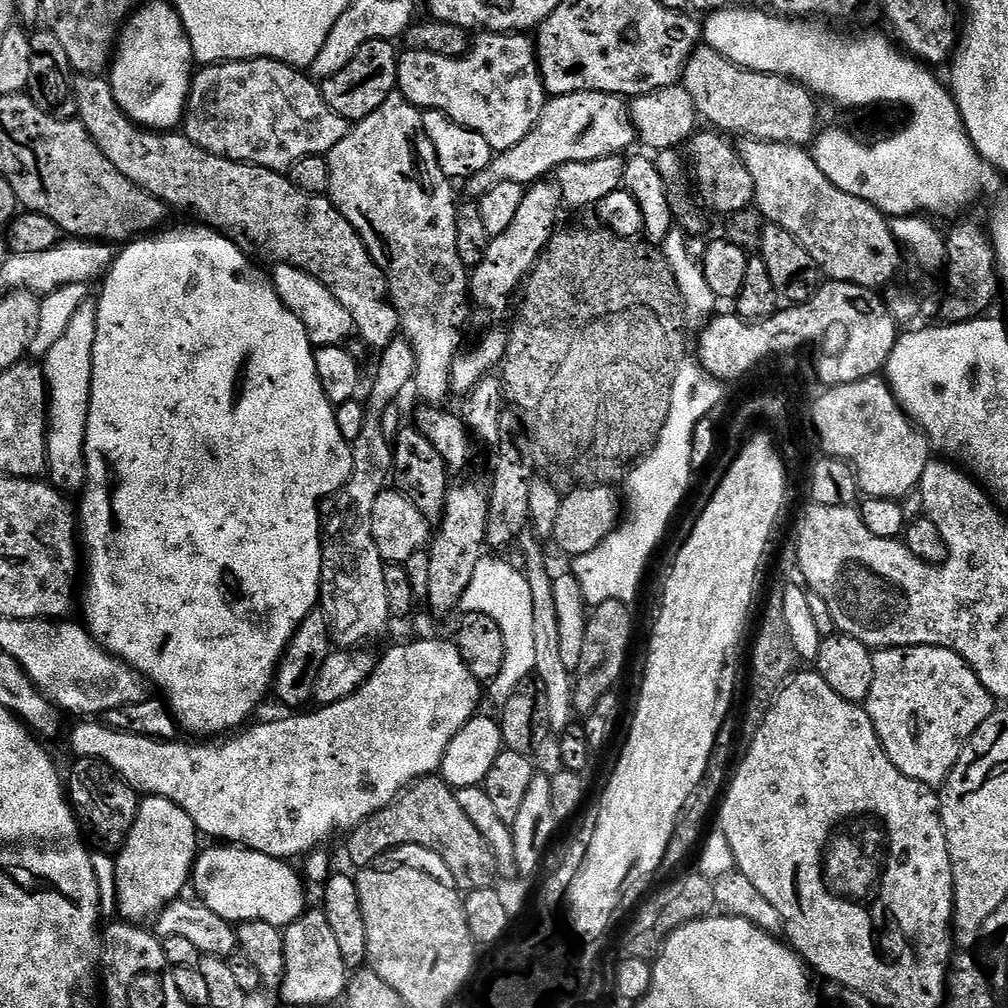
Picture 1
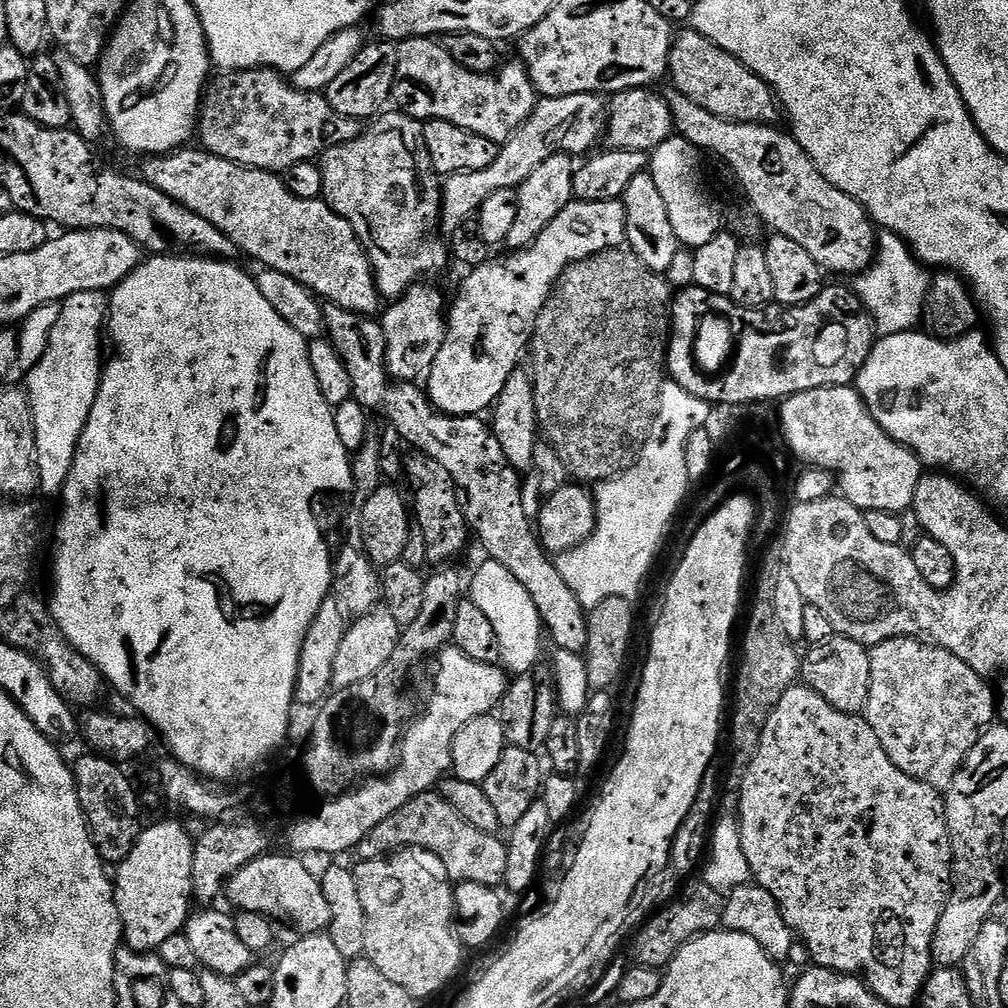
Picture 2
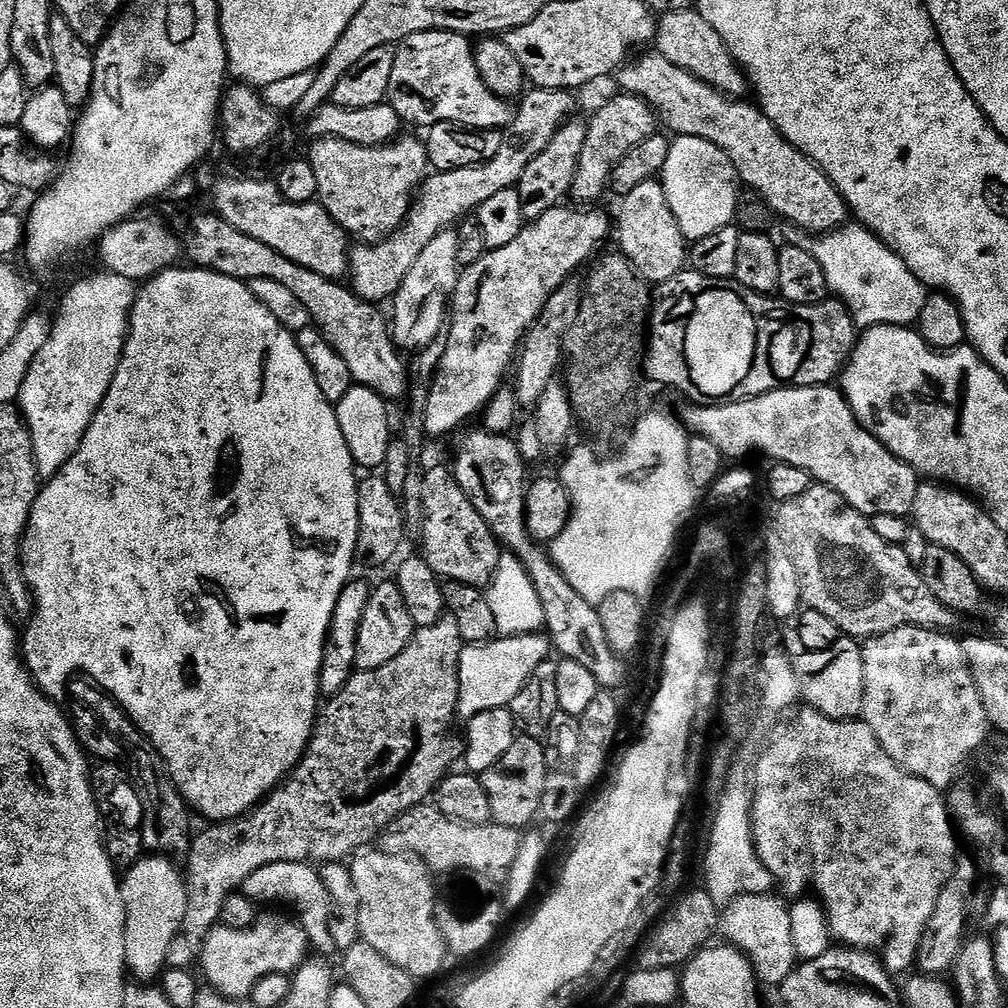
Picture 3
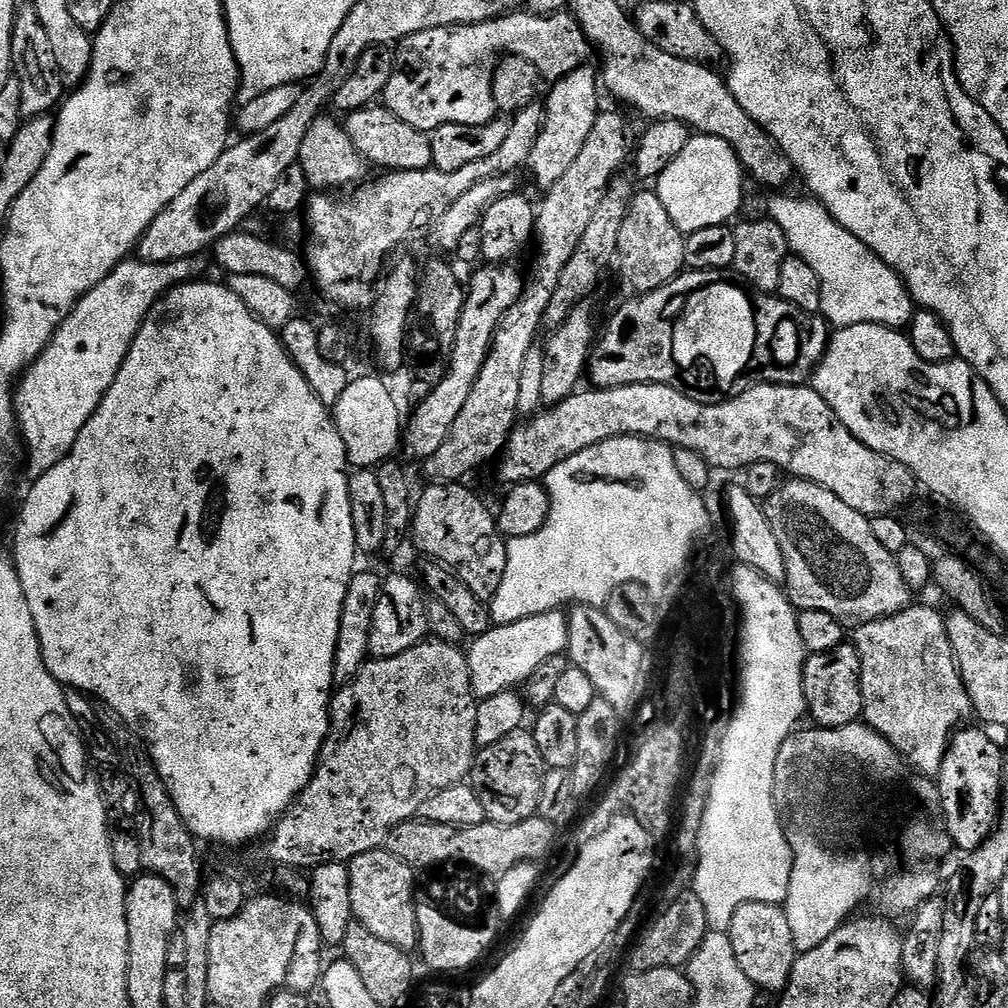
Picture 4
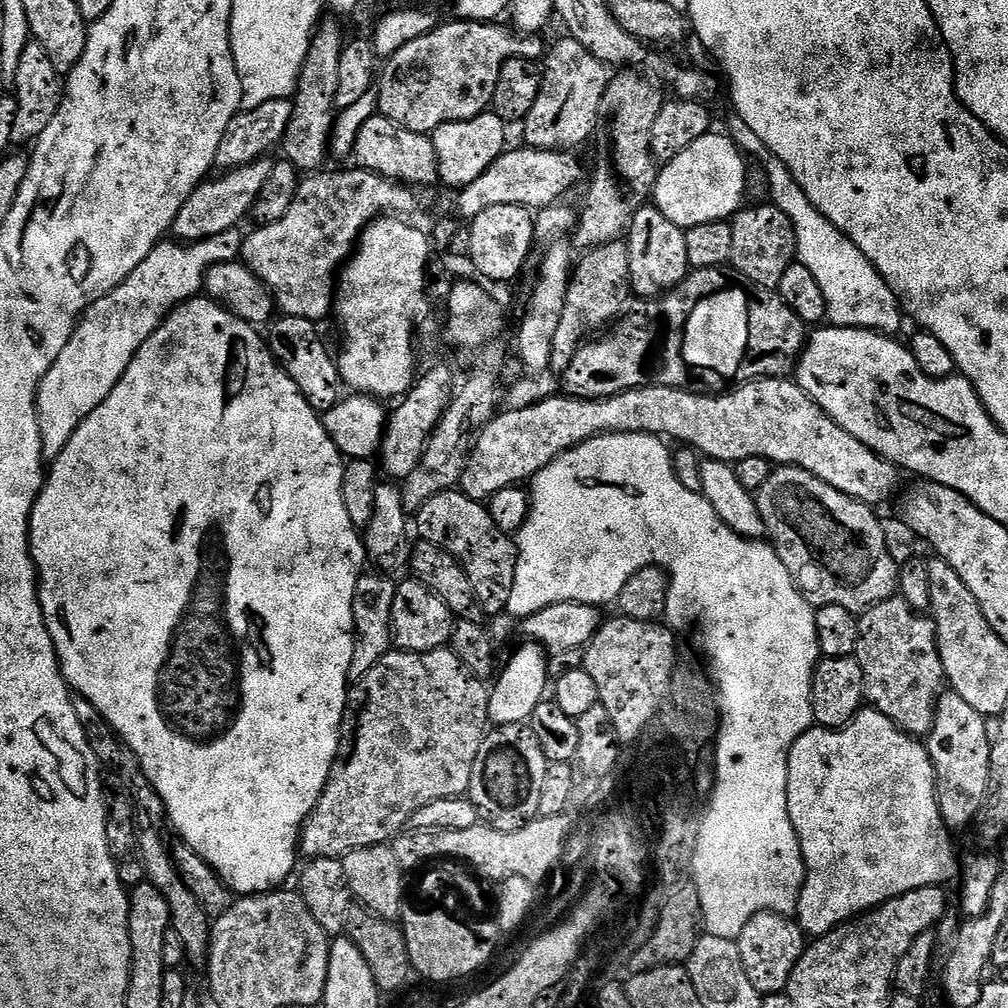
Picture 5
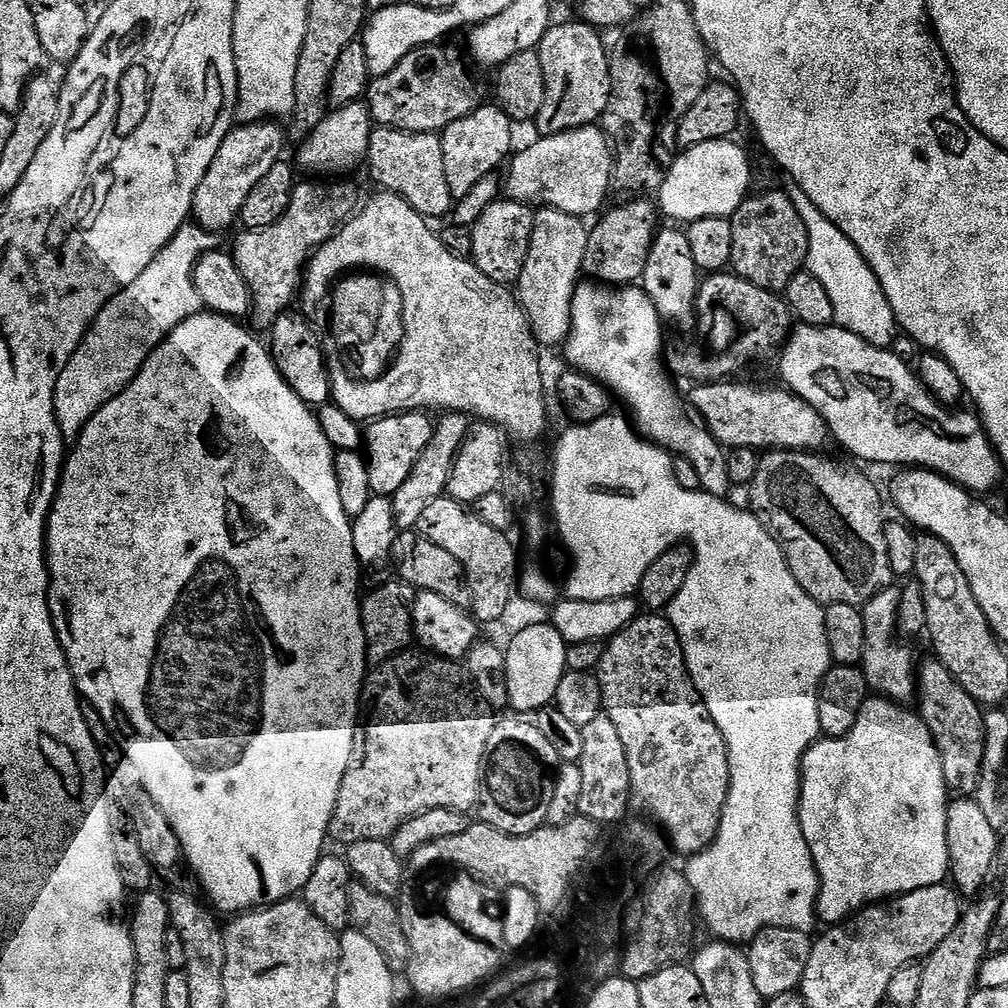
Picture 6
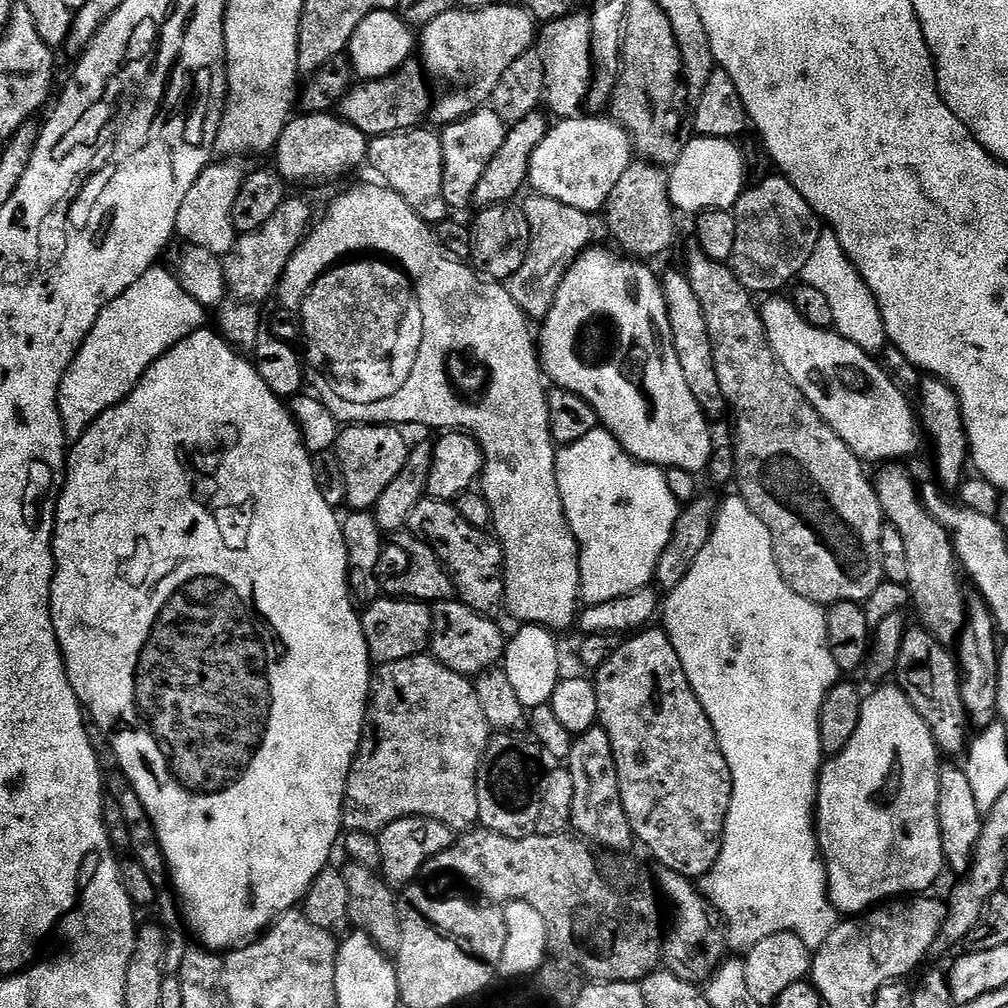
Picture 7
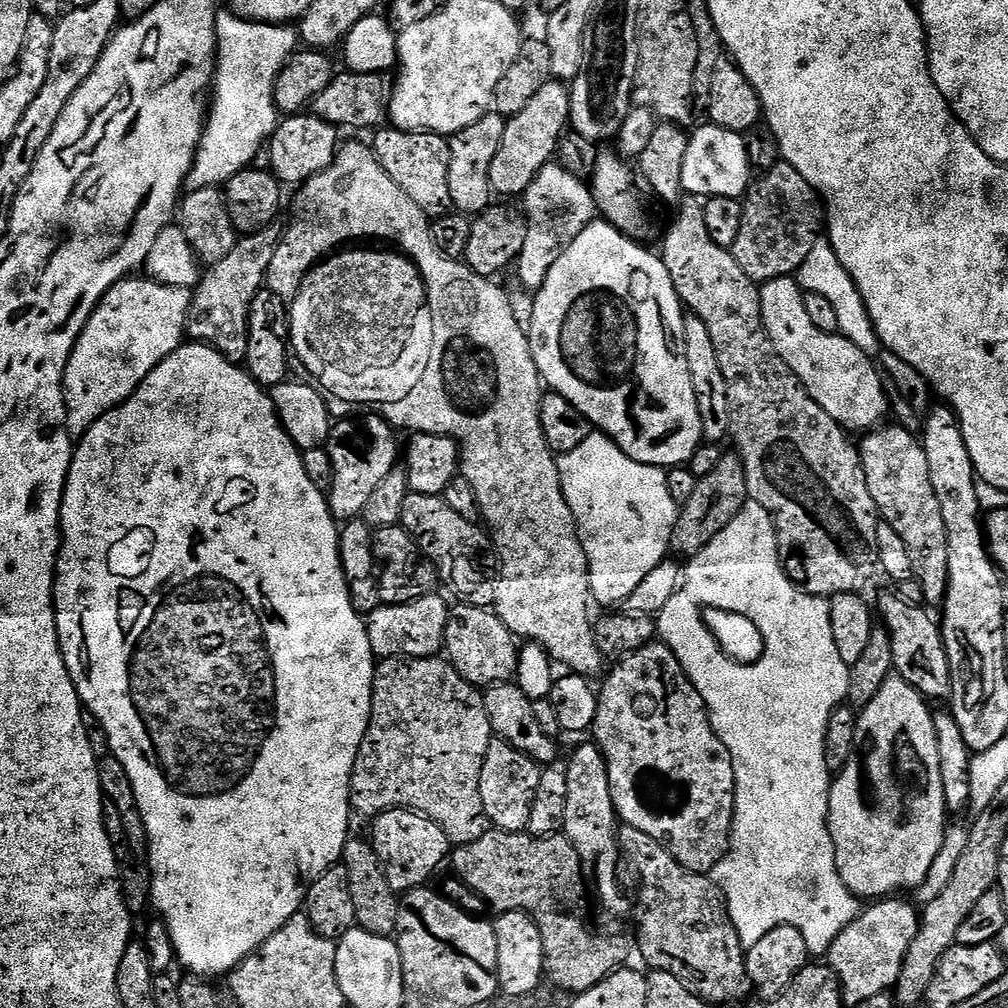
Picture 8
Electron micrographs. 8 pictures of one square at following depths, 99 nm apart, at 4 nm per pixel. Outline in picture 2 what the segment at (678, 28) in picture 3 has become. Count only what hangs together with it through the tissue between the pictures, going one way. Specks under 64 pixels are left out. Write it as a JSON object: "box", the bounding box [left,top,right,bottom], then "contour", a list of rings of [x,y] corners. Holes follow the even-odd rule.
{"box":[668,26,782,125],"contour":[[[691,26],[685,28],[685,32],[675,33],[668,59],[670,80],[676,83],[673,84],[675,91],[683,93],[695,104],[723,120],[775,125],[776,119],[781,119],[782,108],[772,87],[761,76],[750,71],[741,60],[710,42],[710,38]]]}

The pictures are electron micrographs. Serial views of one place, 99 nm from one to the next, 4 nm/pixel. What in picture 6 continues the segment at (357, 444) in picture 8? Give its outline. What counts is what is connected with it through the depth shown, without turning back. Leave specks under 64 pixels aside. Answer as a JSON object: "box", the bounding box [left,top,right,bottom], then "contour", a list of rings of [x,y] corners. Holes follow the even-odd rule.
{"box":[362,410,434,497],"contour":[[[409,410],[395,416],[383,416],[381,420],[367,425],[362,448],[366,453],[370,486],[375,495],[392,497],[398,486],[406,482],[410,470],[414,470],[414,462],[422,458],[422,450],[426,450],[426,442],[430,442],[434,427],[433,421],[428,421],[423,415],[423,411]]]}

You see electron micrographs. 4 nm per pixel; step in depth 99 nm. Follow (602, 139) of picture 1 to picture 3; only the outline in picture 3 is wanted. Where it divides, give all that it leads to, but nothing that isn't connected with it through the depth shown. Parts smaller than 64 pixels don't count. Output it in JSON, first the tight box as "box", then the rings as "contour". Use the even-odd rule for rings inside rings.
{"box":[346,87,573,306],"contour":[[[533,87],[525,91],[519,97],[518,107],[503,133],[504,141],[494,158],[462,170],[433,171],[421,184],[408,211],[408,219],[394,235],[378,244],[357,243],[349,251],[346,276],[352,279],[350,287],[356,296],[377,306],[383,305],[383,300],[384,303],[391,301],[402,286],[402,278],[410,274],[410,266],[414,266],[418,254],[426,250],[431,239],[439,232],[447,232],[459,225],[492,195],[507,188],[516,188],[526,166],[530,166],[530,162],[534,162],[534,158],[550,146],[550,138],[554,138],[557,130],[573,115],[572,96],[571,91],[558,88]]]}

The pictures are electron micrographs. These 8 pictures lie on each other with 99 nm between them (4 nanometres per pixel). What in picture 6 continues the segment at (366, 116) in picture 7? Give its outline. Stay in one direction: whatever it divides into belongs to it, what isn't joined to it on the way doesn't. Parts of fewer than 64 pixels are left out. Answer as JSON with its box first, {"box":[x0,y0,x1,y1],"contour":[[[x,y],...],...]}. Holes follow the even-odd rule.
{"box":[366,44,482,134],"contour":[[[427,44],[425,48],[414,50],[410,54],[406,54],[406,58],[402,58],[402,62],[398,62],[398,66],[394,70],[390,70],[390,74],[377,76],[369,83],[366,93],[366,107],[377,125],[397,128],[403,132],[435,132],[440,134],[443,133],[446,126],[450,126],[450,122],[464,118],[466,114],[470,114],[480,107],[482,97],[480,97],[479,90],[476,89],[475,78],[468,73],[468,68],[460,61],[459,54],[452,48],[444,47]]]}

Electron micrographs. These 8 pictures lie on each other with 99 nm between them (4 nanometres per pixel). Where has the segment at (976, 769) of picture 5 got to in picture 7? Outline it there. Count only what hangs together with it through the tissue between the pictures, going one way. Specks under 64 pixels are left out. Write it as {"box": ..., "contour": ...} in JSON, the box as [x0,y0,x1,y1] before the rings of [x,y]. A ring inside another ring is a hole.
{"box":[894,626,970,757],"contour":[[[908,626],[901,638],[894,671],[898,686],[916,708],[916,713],[926,722],[936,740],[936,747],[945,757],[956,756],[970,744],[970,721],[964,711],[960,693],[960,670],[957,661],[948,653],[949,649],[923,626]]]}

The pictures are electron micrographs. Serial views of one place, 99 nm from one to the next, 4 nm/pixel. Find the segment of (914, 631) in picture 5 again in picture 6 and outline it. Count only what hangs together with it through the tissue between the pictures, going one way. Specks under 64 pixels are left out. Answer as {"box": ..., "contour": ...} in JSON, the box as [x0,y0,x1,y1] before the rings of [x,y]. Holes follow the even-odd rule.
{"box":[862,586,918,702],"contour":[[[896,586],[883,588],[862,605],[866,622],[866,650],[862,650],[862,667],[869,689],[877,697],[893,702],[908,702],[917,695],[916,677],[918,659],[907,648],[905,641],[897,633],[896,619],[901,589]]]}

